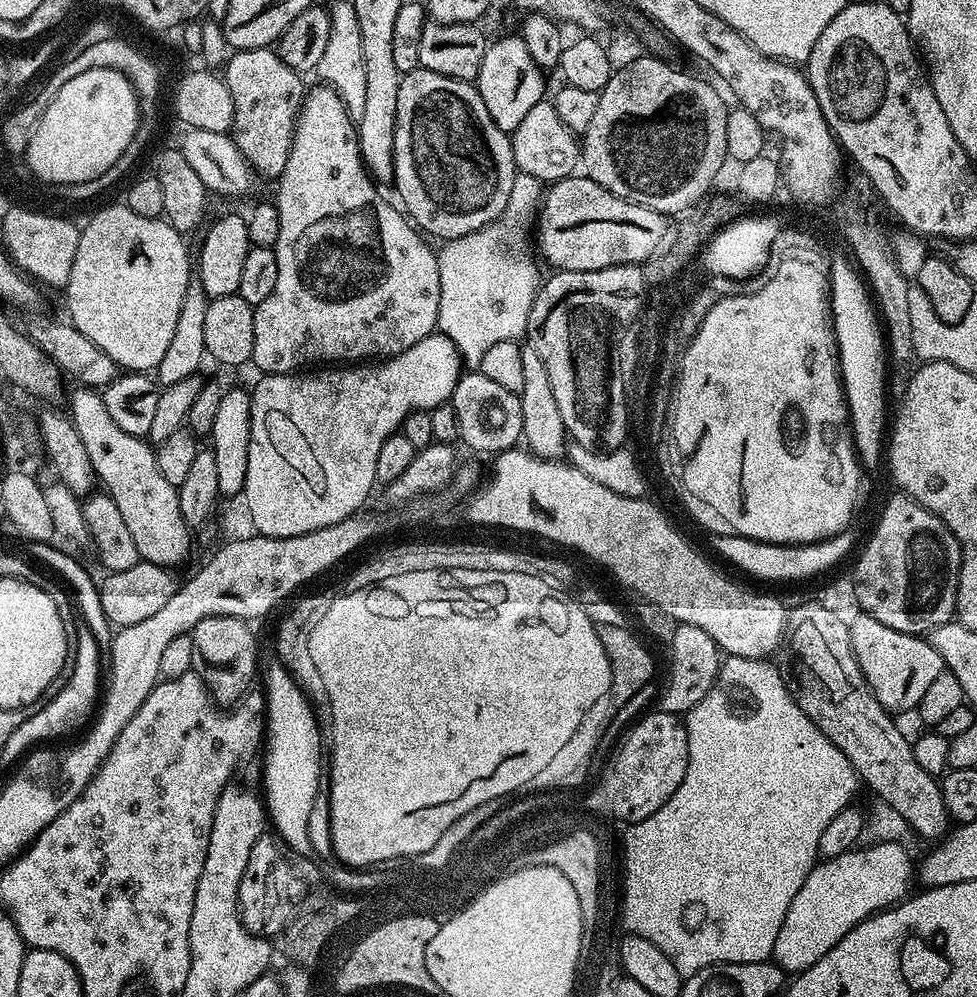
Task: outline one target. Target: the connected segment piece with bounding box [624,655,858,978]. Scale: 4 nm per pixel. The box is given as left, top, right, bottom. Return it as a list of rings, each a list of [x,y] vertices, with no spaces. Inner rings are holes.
[[[725,655],[720,665],[718,677],[719,686],[712,689],[683,717],[684,729],[688,735],[688,765],[686,766],[686,778],[682,778],[682,786],[650,814],[650,818],[642,818],[637,824],[628,824],[624,832],[624,924],[629,933],[634,936],[646,938],[646,942],[654,942],[682,977],[690,977],[698,970],[709,968],[715,964],[745,964],[746,962],[762,962],[771,957],[774,950],[774,941],[778,939],[778,930],[782,930],[782,918],[786,918],[786,910],[790,910],[790,902],[794,902],[794,894],[802,890],[802,882],[810,874],[810,870],[818,862],[818,838],[822,838],[822,830],[830,823],[830,818],[838,814],[843,808],[853,803],[852,795],[858,788],[856,771],[850,766],[850,762],[806,718],[804,711],[798,706],[793,689],[784,685],[778,669],[772,665],[771,659],[755,660],[754,658],[738,658]],[[728,692],[745,692],[752,703],[749,712],[739,712],[732,705]]]

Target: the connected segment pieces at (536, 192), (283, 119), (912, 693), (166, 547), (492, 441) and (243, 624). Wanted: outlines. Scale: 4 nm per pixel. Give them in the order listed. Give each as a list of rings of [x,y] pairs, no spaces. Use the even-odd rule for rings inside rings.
[[[518,174],[514,178],[514,187],[510,190],[510,202],[506,202],[506,210],[500,217],[477,232],[447,241],[443,245],[444,249],[439,249],[440,305],[436,327],[439,335],[454,342],[465,365],[478,366],[482,362],[482,354],[486,354],[486,350],[490,350],[494,342],[519,341],[527,333],[530,306],[536,297],[536,291],[540,289],[542,275],[536,269],[537,261],[534,256],[532,261],[532,256],[528,253],[524,231],[533,227],[541,199],[541,181],[535,180],[533,176]]]
[[[267,47],[233,51],[222,68],[222,77],[233,99],[230,135],[238,150],[242,150],[257,177],[280,177],[282,170],[286,170],[286,158],[290,158],[296,117],[306,95],[302,76],[292,70],[276,50]]]
[[[859,614],[847,621],[850,644],[854,656],[874,698],[889,714],[908,712],[919,709],[922,694],[938,678],[938,674],[946,671],[944,659],[930,646],[924,636],[902,634],[898,630],[890,630],[890,626],[882,626],[878,618],[867,614]]]
[[[85,386],[74,388],[72,397],[70,397],[71,392],[67,397],[67,400],[69,399],[66,405],[67,411],[71,415],[79,436],[82,437],[82,443],[86,445],[86,455],[90,457],[90,466],[94,466],[97,481],[102,488],[104,484],[103,491],[114,502],[114,506],[118,506],[126,527],[130,529],[130,534],[134,537],[134,546],[138,546],[141,561],[157,564],[169,570],[175,569],[175,564],[180,564],[187,558],[188,551],[192,548],[193,536],[178,506],[177,485],[166,482],[156,461],[153,445],[147,439],[134,434],[126,434],[126,430],[121,430],[114,423],[114,418],[110,418],[110,413],[106,410],[103,395],[97,389]]]
[[[468,370],[454,386],[450,401],[454,414],[458,416],[458,440],[476,452],[499,454],[515,448],[524,434],[522,402],[517,393],[503,389],[498,382],[486,378],[478,370]]]
[[[211,616],[198,622],[190,633],[194,642],[196,658],[200,665],[198,671],[204,679],[204,685],[208,687],[213,700],[221,706],[231,706],[243,697],[244,693],[253,687],[258,676],[258,651],[256,652],[256,636],[252,633],[253,625],[242,618],[233,616]]]

